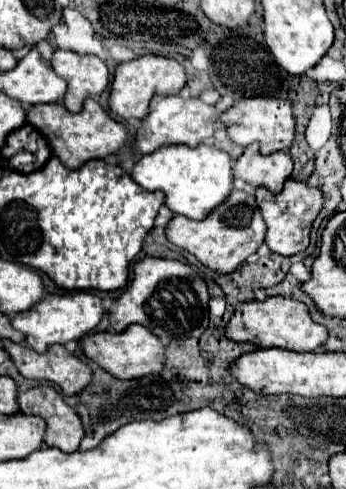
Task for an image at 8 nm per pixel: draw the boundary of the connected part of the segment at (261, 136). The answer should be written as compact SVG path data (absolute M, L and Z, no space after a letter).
M274 97L240 99L220 115L220 121L226 125L228 137L234 143L242 147L250 143L260 143L262 155L290 149L294 141L294 115L292 115L292 103L288 99L274 99Z

